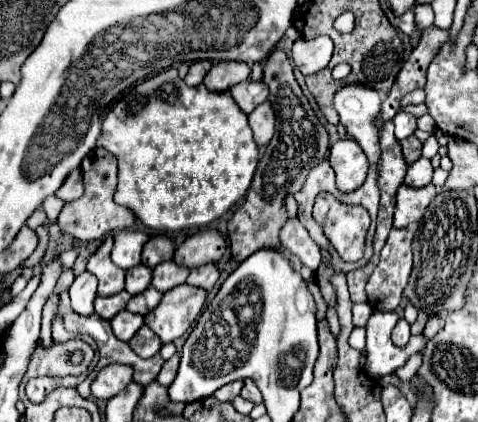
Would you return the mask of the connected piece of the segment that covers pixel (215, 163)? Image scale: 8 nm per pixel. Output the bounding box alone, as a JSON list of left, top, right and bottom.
[97,69,259,231]

